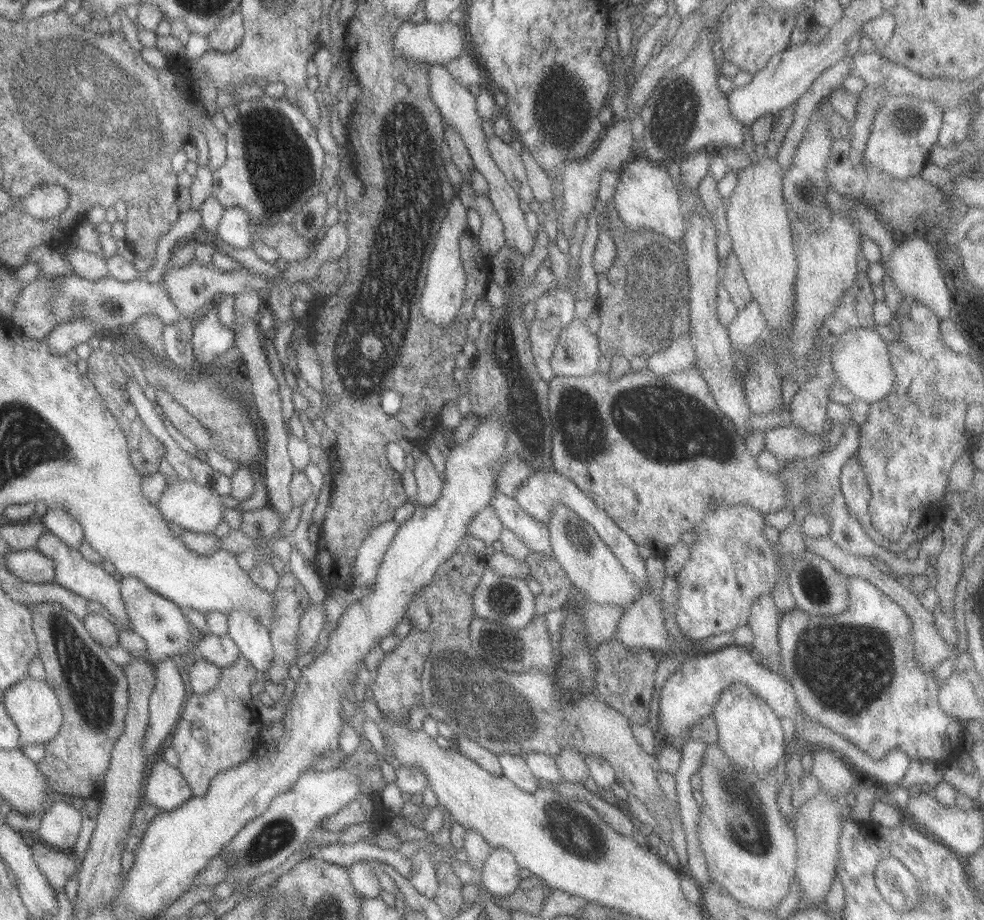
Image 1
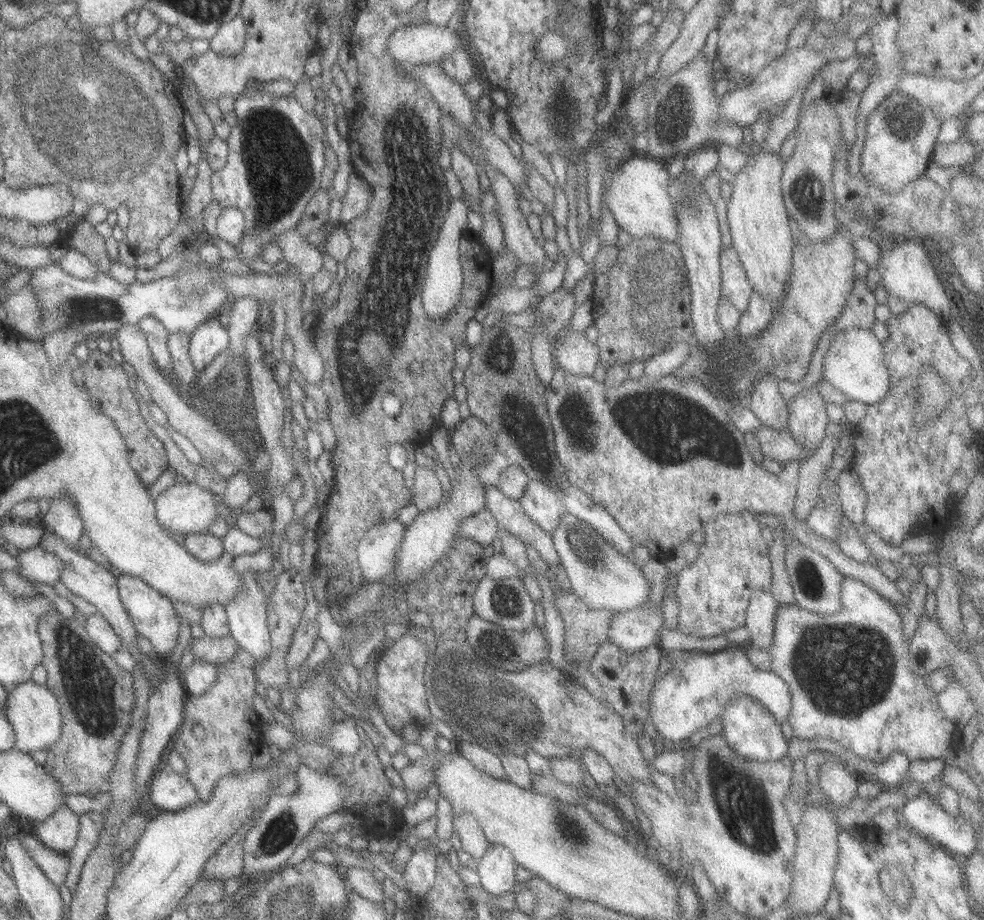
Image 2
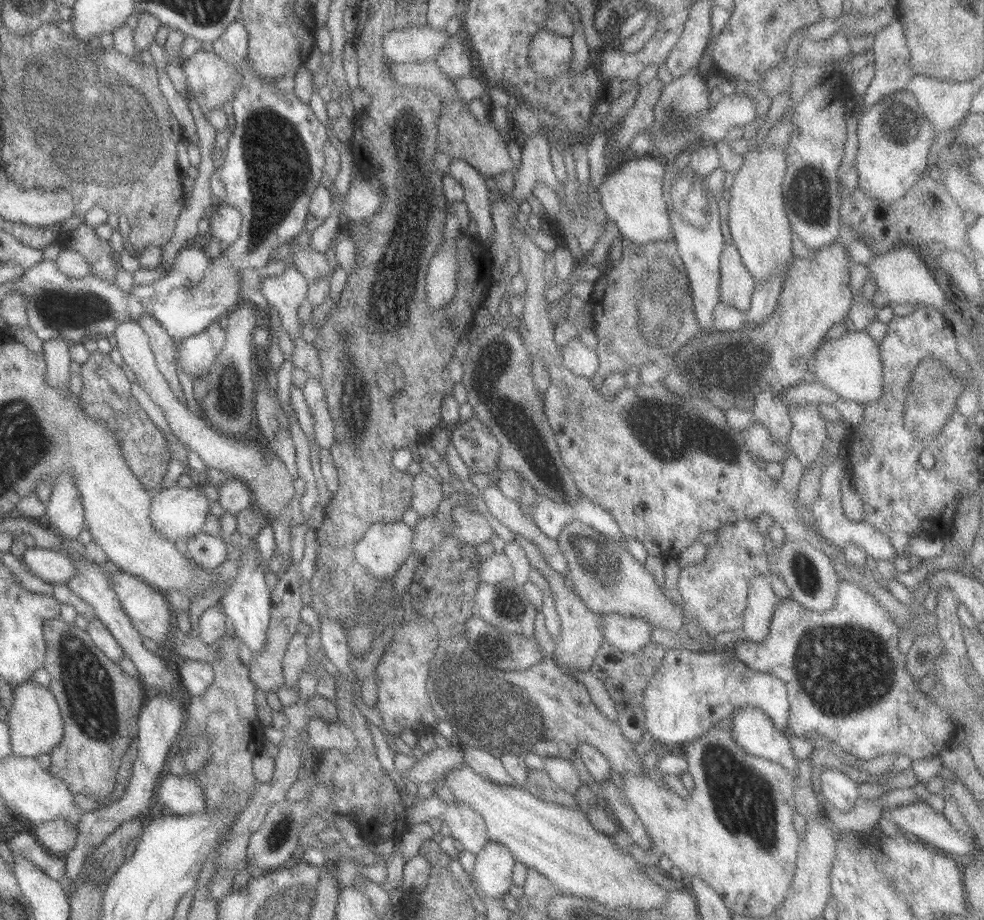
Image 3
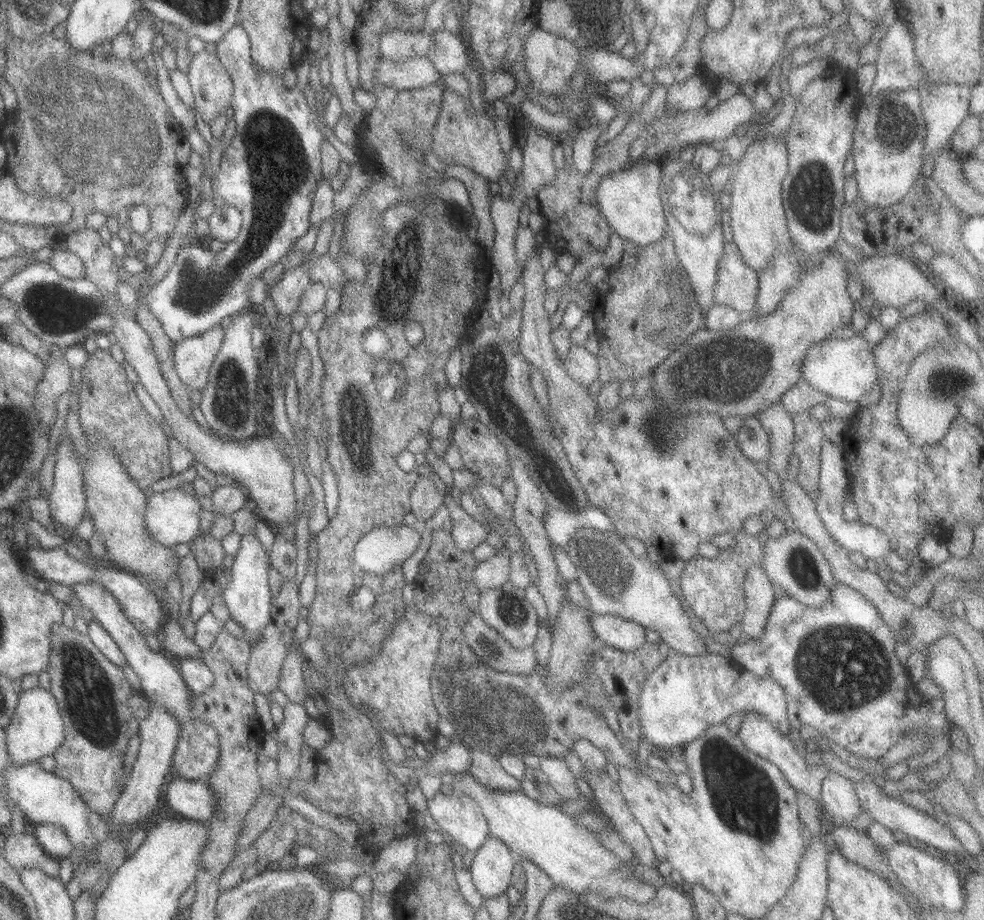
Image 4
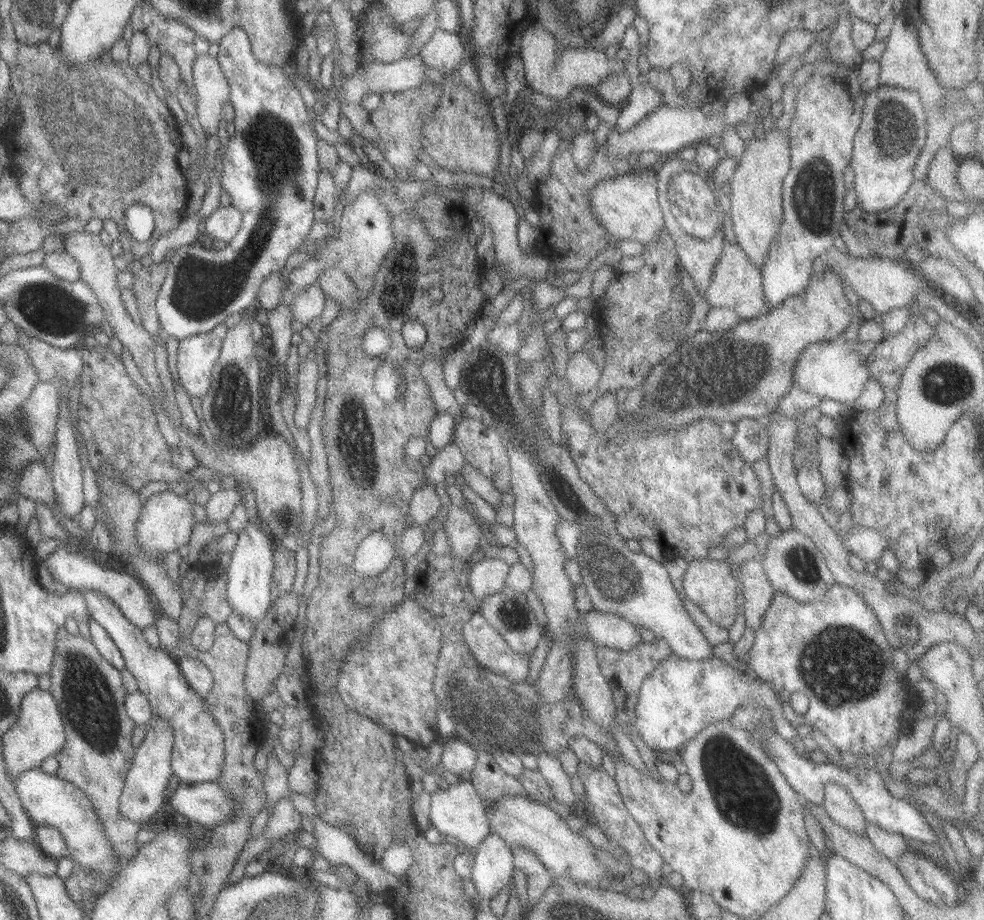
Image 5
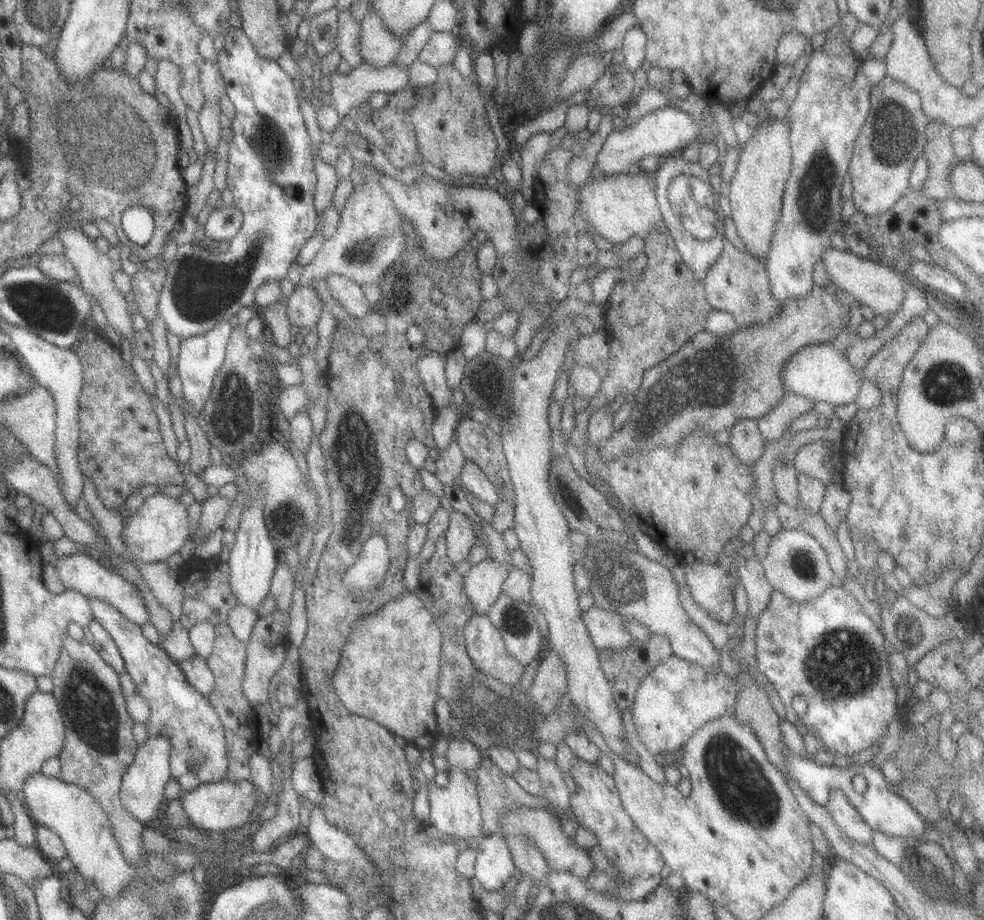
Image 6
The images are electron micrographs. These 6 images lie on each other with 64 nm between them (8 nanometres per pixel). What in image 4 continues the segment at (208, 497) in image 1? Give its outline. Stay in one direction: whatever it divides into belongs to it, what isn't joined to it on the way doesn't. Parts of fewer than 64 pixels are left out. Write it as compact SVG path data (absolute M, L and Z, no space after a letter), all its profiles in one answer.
M181 488L169 489L162 492L151 492L146 498L145 512L143 512L144 526L152 542L172 548L177 544L190 543L200 532L199 506L197 497Z

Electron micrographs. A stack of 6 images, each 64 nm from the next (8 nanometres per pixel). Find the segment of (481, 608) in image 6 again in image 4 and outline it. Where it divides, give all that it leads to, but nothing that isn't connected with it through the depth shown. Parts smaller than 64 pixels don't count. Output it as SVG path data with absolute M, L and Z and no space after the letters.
M499 553L476 563L473 572L471 572L471 581L475 583L477 592L501 586L507 581L509 566L508 558Z

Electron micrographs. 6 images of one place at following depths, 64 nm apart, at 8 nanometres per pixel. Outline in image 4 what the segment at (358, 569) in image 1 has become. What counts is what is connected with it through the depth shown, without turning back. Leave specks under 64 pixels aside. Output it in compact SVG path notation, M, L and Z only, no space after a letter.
M419 526L371 528L354 546L352 561L366 573L382 575L401 565L419 546Z

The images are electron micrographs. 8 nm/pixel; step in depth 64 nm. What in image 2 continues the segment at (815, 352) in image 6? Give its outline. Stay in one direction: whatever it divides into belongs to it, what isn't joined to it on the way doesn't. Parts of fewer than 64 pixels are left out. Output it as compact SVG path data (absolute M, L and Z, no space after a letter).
M851 328L834 333L821 363L822 380L843 394L848 401L864 405L880 402L888 391L889 375L883 361L882 342L873 335L871 329Z

